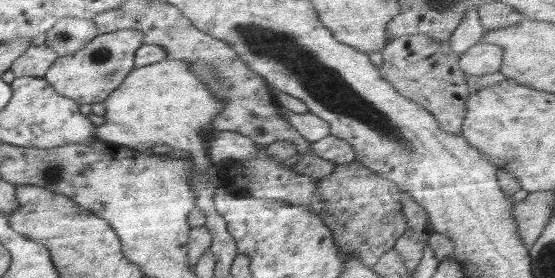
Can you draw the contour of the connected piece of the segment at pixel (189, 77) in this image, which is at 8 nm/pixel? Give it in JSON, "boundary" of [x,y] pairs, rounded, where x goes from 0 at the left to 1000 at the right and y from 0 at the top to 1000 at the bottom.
{"boundary":[[[294,212],[240,248],[187,363],[187,421],[193,432],[180,453],[169,450],[175,500],[265,554],[276,550],[283,518],[303,518],[351,565],[355,619],[366,619],[382,594],[375,536],[359,475],[400,403],[405,356],[387,349],[384,327],[368,317],[333,212]]]}

